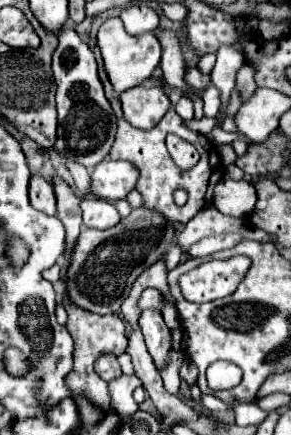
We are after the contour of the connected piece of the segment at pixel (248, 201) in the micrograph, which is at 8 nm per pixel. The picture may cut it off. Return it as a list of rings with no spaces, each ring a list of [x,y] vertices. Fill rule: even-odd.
[[[223,175],[223,179],[219,179],[219,183],[215,185],[213,203],[223,215],[245,217],[253,211],[255,201],[255,187],[247,181],[233,181],[227,175]]]

